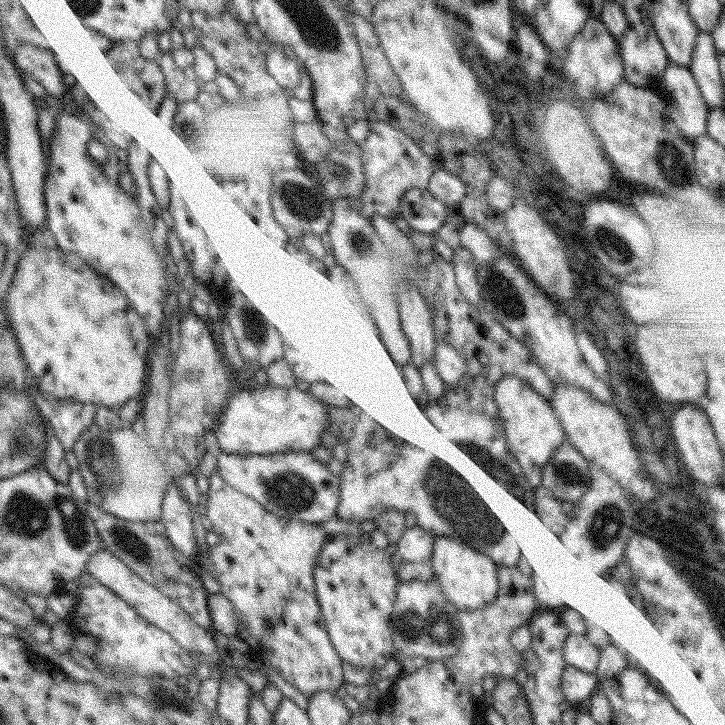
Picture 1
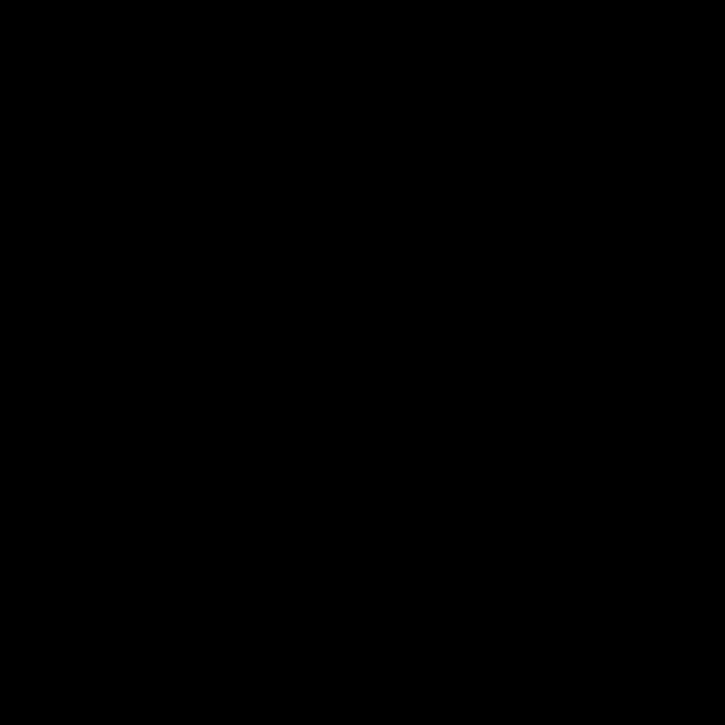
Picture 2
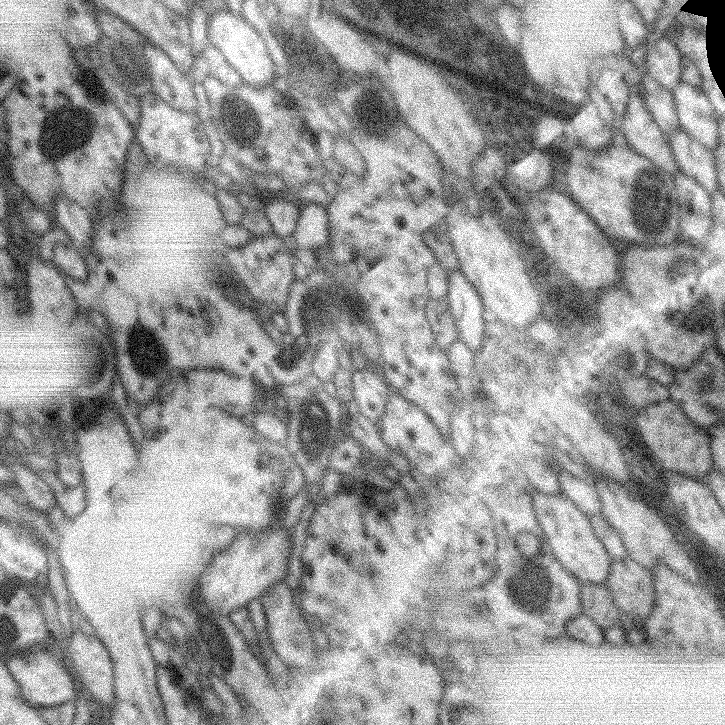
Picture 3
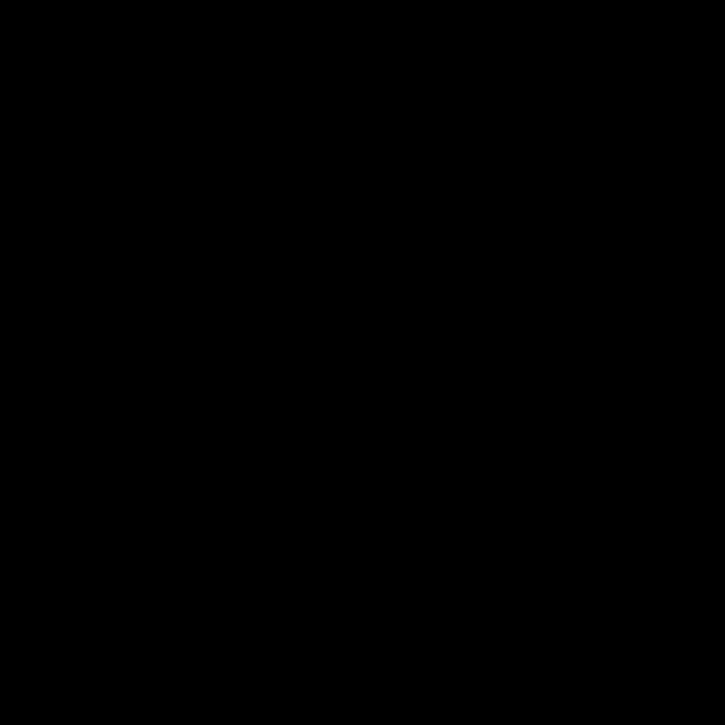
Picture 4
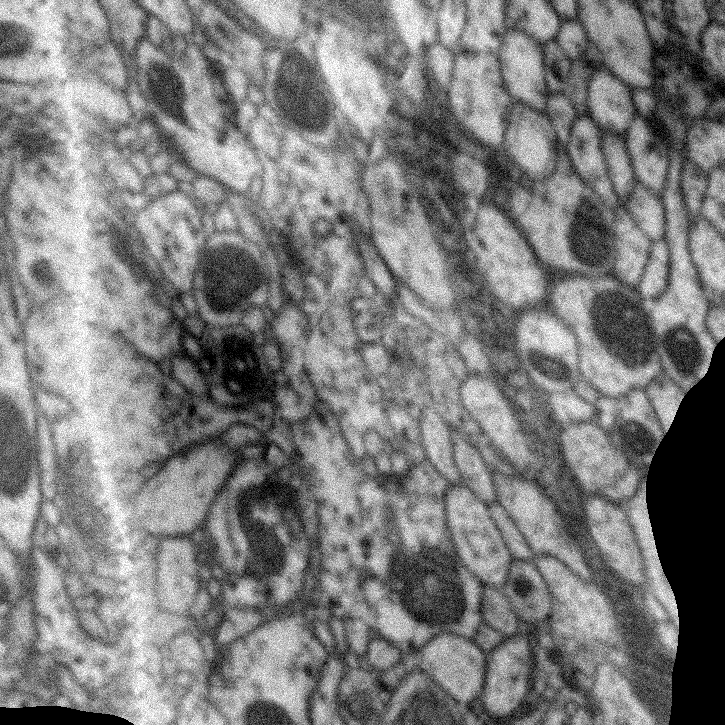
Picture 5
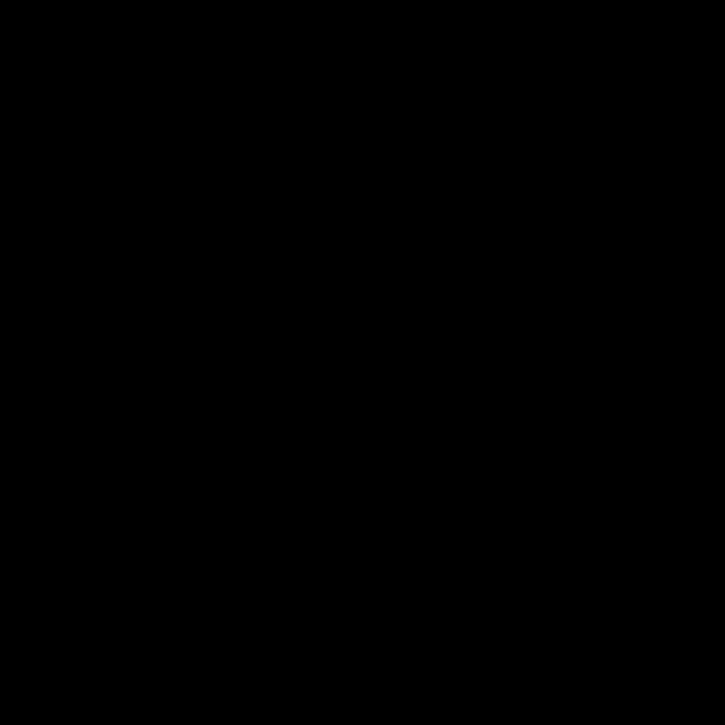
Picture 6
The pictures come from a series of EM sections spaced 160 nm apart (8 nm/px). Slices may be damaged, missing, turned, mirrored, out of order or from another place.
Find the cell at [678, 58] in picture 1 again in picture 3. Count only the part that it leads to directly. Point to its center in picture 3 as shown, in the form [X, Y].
[662, 59]

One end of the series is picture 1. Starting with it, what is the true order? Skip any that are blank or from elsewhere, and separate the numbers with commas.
1, 5, 3

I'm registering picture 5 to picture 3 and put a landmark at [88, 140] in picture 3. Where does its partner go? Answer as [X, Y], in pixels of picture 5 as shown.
[13, 68]

